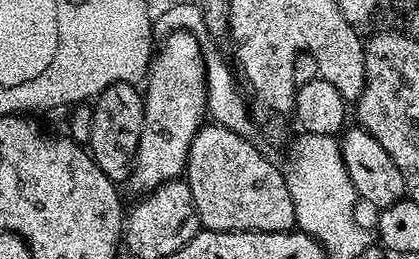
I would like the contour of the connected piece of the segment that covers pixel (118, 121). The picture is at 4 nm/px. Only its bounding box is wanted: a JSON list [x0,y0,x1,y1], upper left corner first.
[87,82,145,181]

